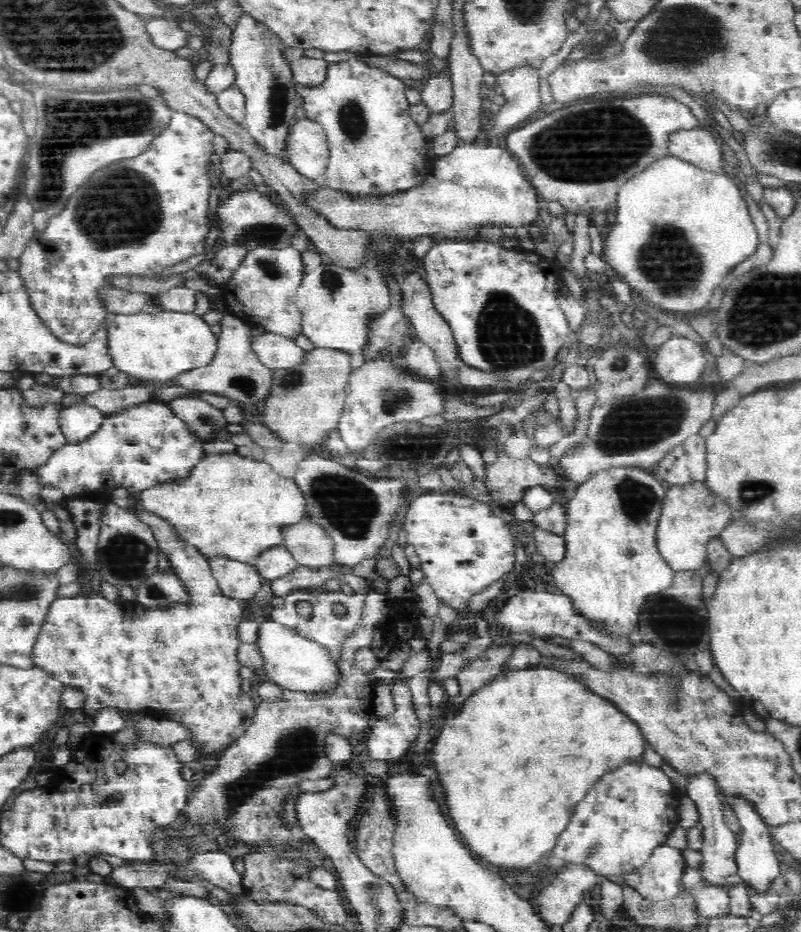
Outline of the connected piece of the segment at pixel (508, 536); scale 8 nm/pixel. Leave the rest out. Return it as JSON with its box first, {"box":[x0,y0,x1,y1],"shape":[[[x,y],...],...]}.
{"box":[403,491,518,613],"shape":[[[439,491],[417,494],[409,502],[403,522],[407,544],[414,546],[425,579],[440,600],[440,605],[444,605],[444,607],[450,607],[463,613],[472,596],[486,590],[494,582],[502,580],[504,576],[508,576],[514,570],[518,520],[504,521],[494,515],[492,508],[487,503],[467,495],[450,495],[450,493],[440,493]]]}

